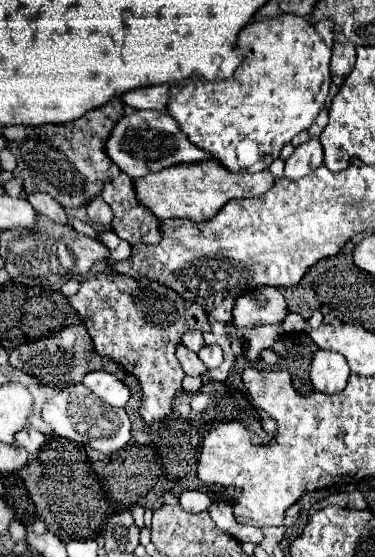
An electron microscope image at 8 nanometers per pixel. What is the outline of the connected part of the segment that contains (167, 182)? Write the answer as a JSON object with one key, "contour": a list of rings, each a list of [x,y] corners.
{"contour":[[[207,159],[191,165],[175,165],[171,169],[161,169],[159,173],[135,179],[135,191],[139,201],[151,207],[151,211],[161,221],[171,217],[207,221],[215,217],[227,201],[265,195],[273,185],[275,185],[275,177],[271,175],[269,169],[259,173],[231,173],[217,159]]]}

